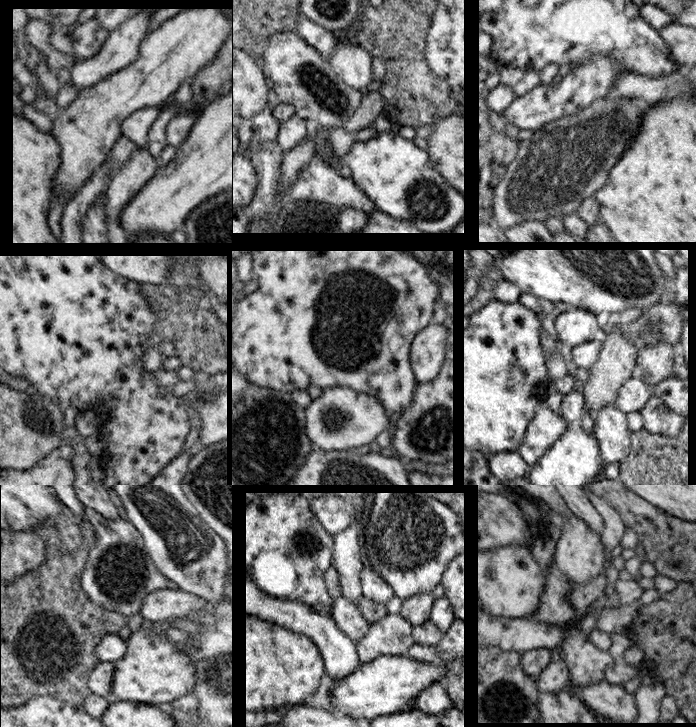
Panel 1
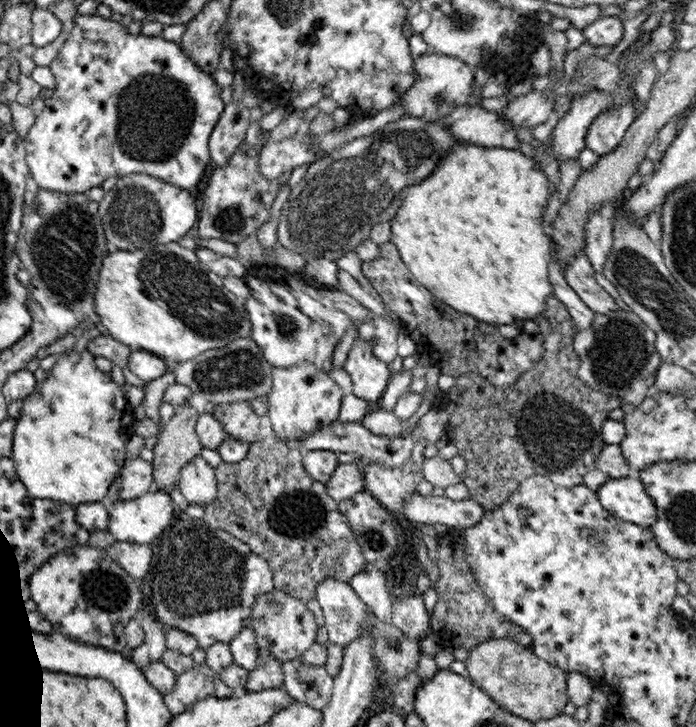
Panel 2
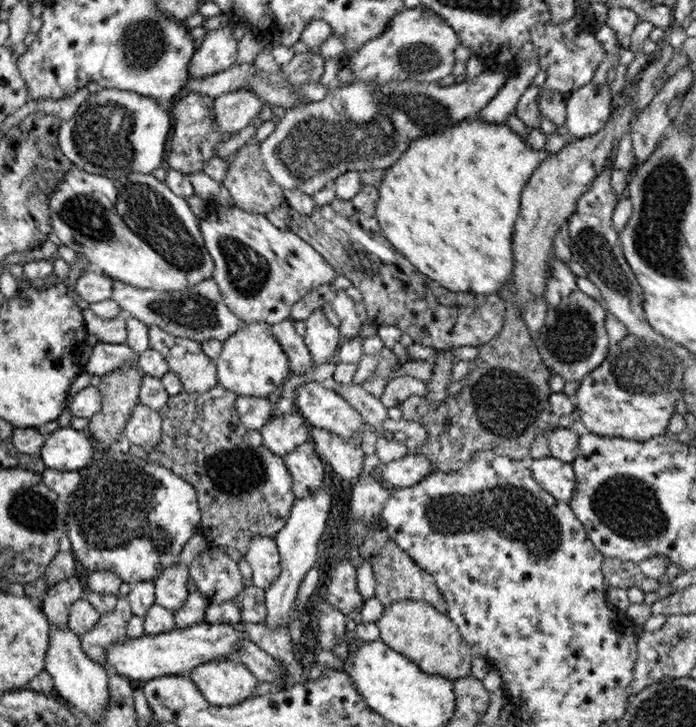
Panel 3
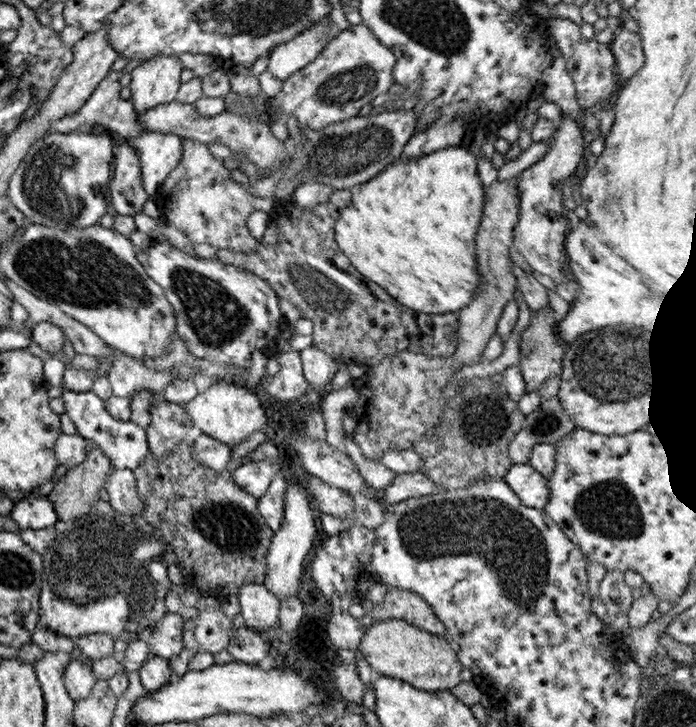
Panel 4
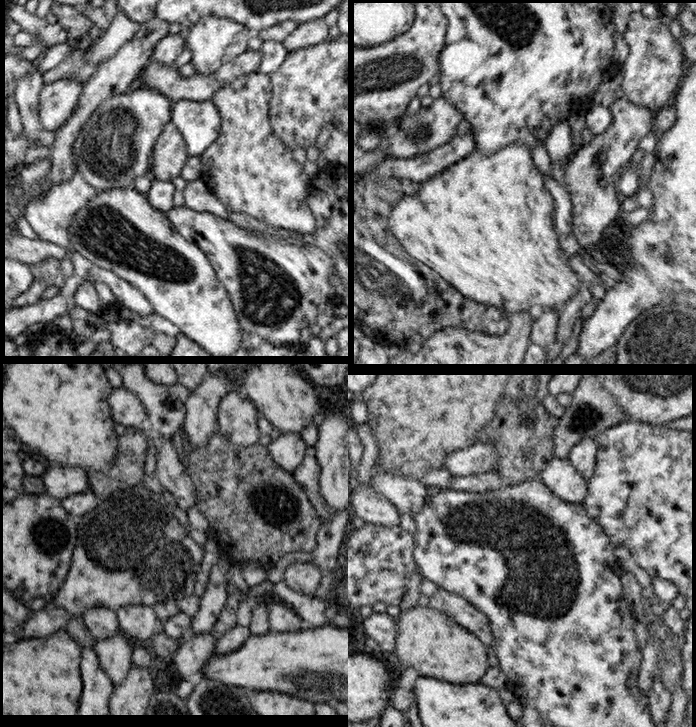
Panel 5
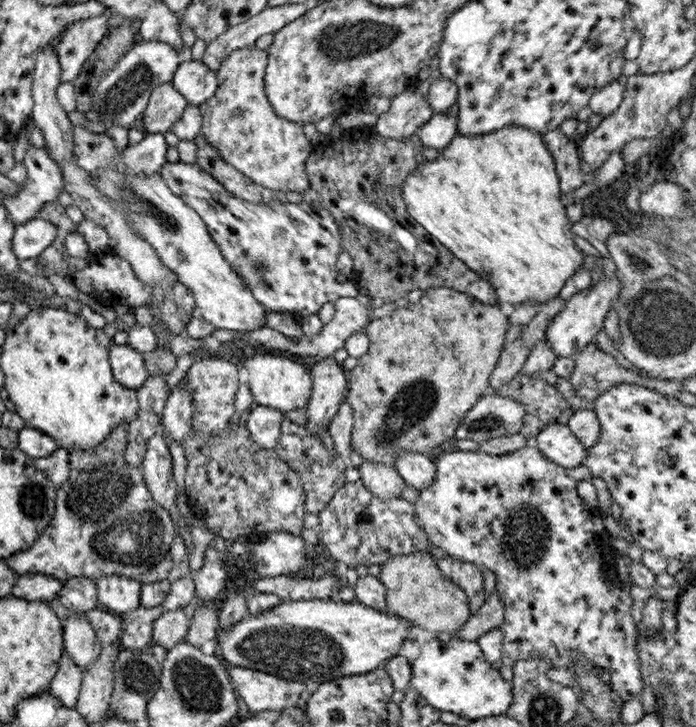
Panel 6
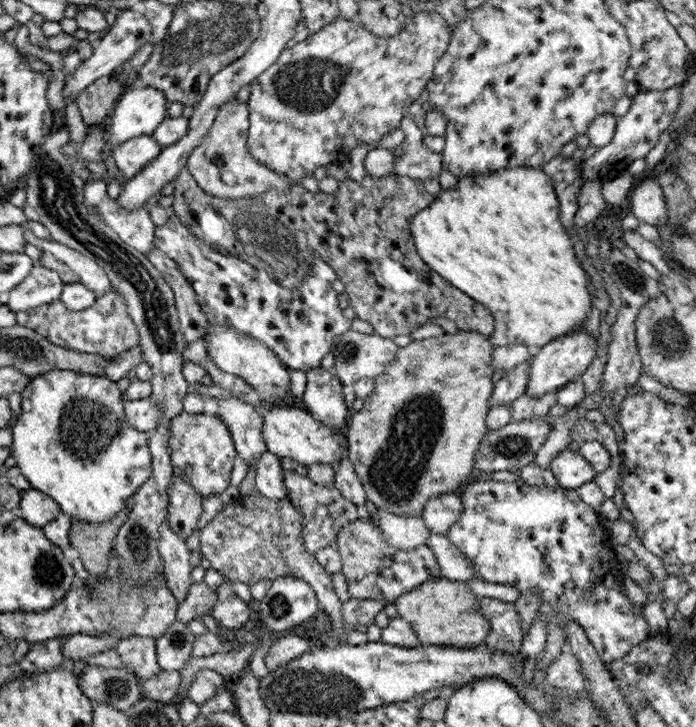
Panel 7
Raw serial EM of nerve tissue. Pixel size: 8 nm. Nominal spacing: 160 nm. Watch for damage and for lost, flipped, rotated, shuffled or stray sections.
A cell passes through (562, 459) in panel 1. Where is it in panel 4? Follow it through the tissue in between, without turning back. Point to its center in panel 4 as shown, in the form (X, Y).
(36, 513)

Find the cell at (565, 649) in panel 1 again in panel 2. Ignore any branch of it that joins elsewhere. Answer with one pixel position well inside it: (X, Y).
(390, 487)

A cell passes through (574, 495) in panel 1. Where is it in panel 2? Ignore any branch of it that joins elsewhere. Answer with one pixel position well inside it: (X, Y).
(383, 336)

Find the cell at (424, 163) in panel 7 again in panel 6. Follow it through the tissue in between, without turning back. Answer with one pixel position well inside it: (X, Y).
(407, 112)

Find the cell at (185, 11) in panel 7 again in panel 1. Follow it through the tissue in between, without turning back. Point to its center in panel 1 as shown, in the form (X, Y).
(426, 351)

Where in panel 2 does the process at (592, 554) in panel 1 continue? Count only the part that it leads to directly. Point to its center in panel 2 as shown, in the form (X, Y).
(370, 376)

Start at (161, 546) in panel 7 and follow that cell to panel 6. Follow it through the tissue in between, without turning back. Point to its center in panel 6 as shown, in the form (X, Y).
(155, 467)

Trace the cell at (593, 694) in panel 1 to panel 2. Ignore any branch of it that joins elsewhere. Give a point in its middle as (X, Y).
(462, 514)

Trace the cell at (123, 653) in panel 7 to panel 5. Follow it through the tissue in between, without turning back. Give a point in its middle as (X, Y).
(141, 623)

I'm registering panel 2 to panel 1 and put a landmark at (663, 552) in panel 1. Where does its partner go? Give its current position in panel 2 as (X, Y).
(450, 345)

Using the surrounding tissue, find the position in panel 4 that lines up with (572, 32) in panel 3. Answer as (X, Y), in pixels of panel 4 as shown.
(511, 42)

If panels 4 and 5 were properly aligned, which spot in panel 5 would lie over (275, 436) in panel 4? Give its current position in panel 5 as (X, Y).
(320, 404)

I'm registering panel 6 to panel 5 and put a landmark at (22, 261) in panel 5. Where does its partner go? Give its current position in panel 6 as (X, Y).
(21, 210)

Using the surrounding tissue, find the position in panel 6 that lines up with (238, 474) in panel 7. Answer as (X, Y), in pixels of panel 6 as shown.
(228, 429)

